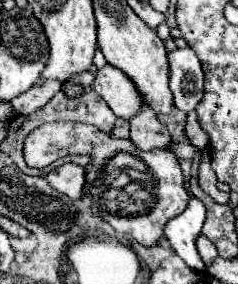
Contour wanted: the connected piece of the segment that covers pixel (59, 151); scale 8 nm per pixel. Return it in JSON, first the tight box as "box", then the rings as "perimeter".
{"box":[24,122,190,246],"perimeter":[[[52,122],[30,132],[24,142],[24,158],[32,168],[46,168],[54,160],[70,154],[90,154],[94,162],[86,168],[84,196],[92,198],[100,218],[114,230],[132,236],[142,246],[156,246],[164,238],[164,226],[170,218],[184,212],[190,194],[184,188],[184,176],[170,150],[142,152],[130,140],[100,132],[90,124]]]}

